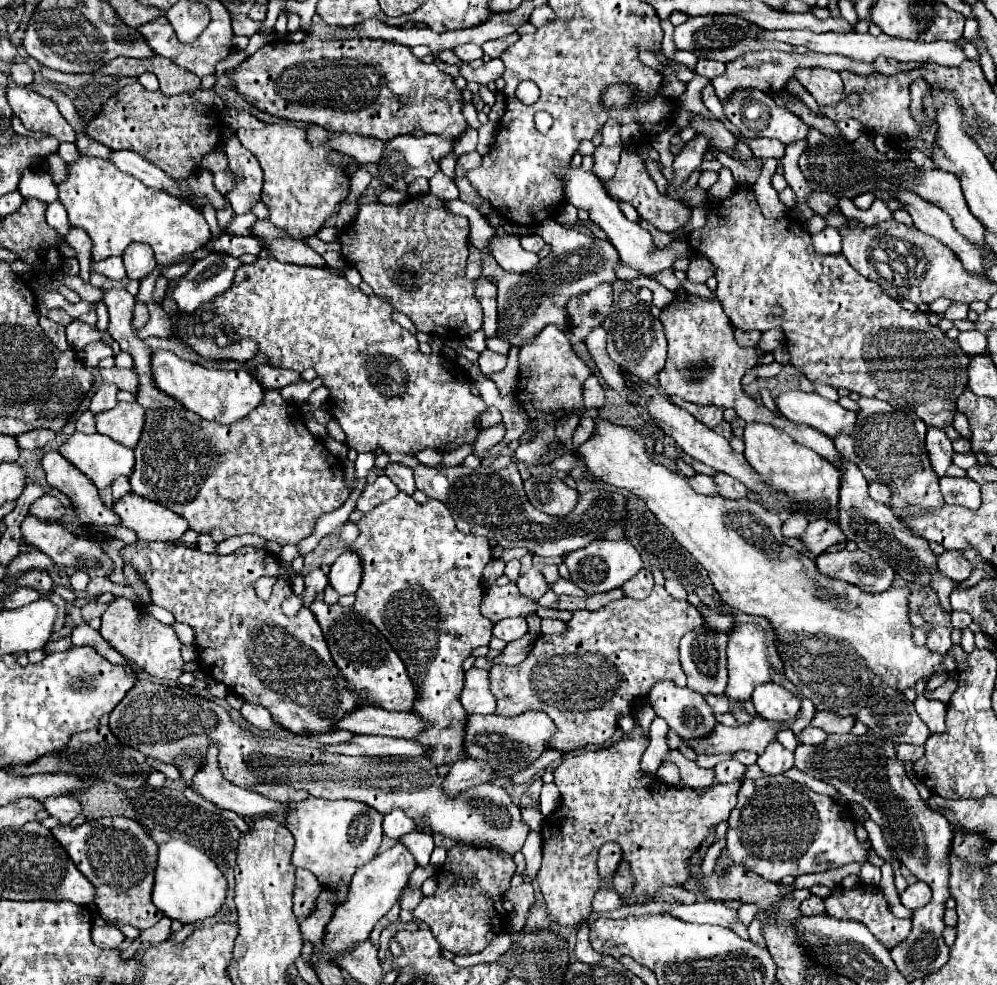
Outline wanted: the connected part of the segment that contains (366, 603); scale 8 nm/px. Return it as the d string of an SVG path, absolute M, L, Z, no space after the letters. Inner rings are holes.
M398 492L391 500L369 510L357 526L361 530L361 536L351 544L351 550L357 552L363 560L363 580L359 590L355 592L357 600L353 608L377 630L381 630L381 634L385 634L393 650L397 650L399 658L405 662L407 674L409 678L413 678L413 686L417 686L417 702L413 704L413 714L429 718L429 730L423 730L421 738L415 738L415 742L421 742L421 746L433 746L427 756L433 758L433 766L451 766L453 762L467 758L463 732L465 718L469 718L469 714L459 702L465 680L461 664L471 656L475 648L487 646L491 640L493 622L489 622L479 612L479 602L483 598L481 574L483 568L493 560L493 550L485 536L459 532L455 528L451 512L442 502L430 499L420 504L403 492Z

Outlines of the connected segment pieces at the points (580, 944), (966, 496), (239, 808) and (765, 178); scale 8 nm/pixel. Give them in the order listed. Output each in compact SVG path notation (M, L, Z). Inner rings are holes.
M579 932L579 934L577 934L577 946L575 946L575 958L577 958L579 962L585 962L585 964L595 964L595 962L599 962L603 956L597 954L597 952L591 948L591 944L589 944L589 940L587 940L587 934L585 934L585 932Z
M941 478L941 494L947 504L959 504L965 508L979 508L981 506L981 492L979 484L971 478Z
M209 746L205 766L195 774L191 788L201 794L205 800L213 802L219 808L233 810L239 816L273 816L277 812L289 812L289 804L269 800L261 794L255 794L251 790L241 790L239 786L233 786L227 782L221 774L219 762L217 762L217 746Z
M765 160L761 176L757 178L757 182L753 184L753 192L757 194L757 202L759 208L763 212L765 218L785 218L789 214L789 210L785 208L783 202L779 202L777 192L771 186L771 176L775 174L775 168L779 166L779 160Z

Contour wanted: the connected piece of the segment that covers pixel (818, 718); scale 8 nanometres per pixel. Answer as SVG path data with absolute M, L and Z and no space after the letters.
M817 712L815 718L811 720L811 726L821 728L827 734L849 732L853 728L853 724L855 724L853 718L843 718L843 716L837 716L833 712Z

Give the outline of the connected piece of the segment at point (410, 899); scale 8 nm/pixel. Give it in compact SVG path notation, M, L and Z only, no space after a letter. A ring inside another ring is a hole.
M407 888L407 890L403 890L403 894L401 894L401 898L399 898L399 906L401 906L403 910L413 910L413 908L421 902L421 898L423 898L421 892Z

